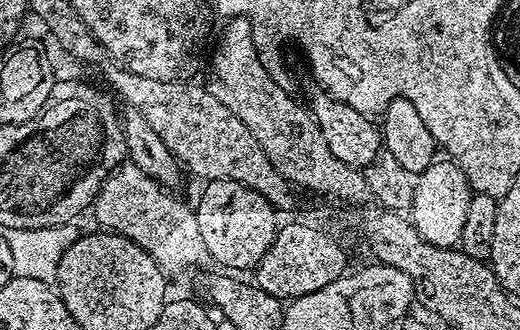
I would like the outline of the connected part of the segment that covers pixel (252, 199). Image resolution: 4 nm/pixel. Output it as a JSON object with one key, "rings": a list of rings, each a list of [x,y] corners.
{"rings":[[[211,181],[205,187],[208,188],[201,193],[200,204],[195,204],[194,210],[198,221],[198,233],[202,233],[202,241],[209,256],[213,260],[217,259],[222,266],[233,267],[236,271],[244,271],[247,267],[248,270],[256,268],[262,261],[266,249],[270,249],[278,230],[276,208],[269,205],[262,193],[254,193],[254,189],[238,181]]]}

